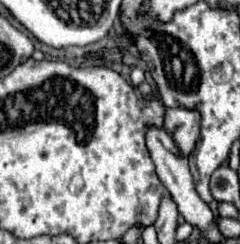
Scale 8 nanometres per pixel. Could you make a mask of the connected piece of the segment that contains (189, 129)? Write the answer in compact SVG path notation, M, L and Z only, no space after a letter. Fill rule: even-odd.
M184 108L166 110L164 128L174 138L180 152L188 156L194 150L196 140L200 136L200 114L196 114L196 110L184 110Z

